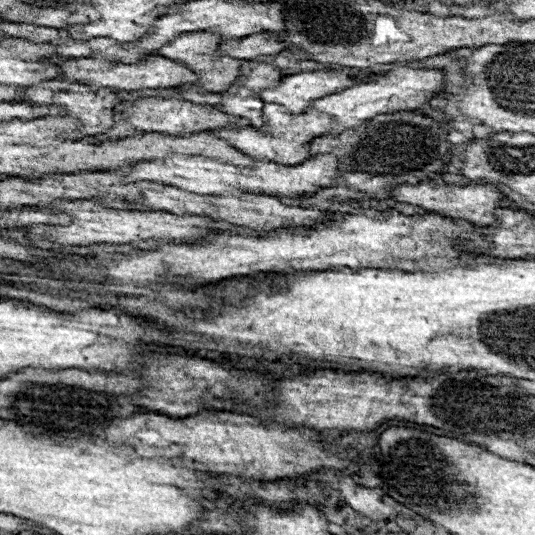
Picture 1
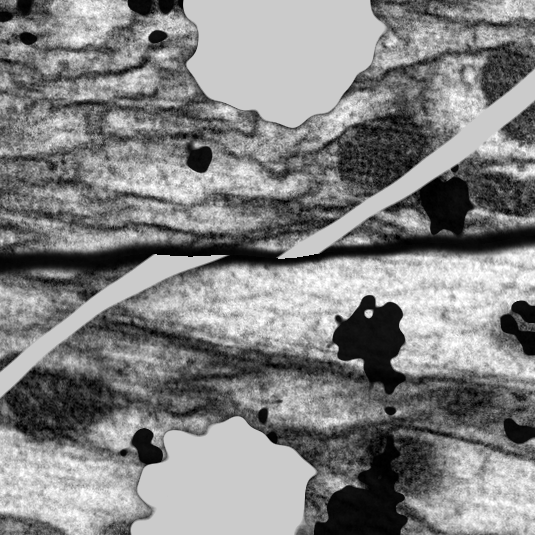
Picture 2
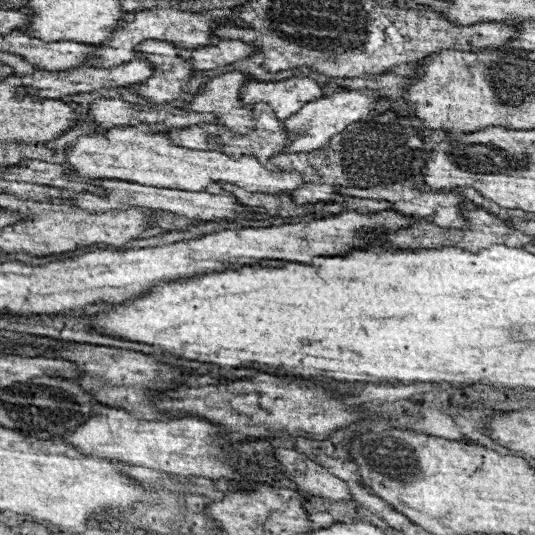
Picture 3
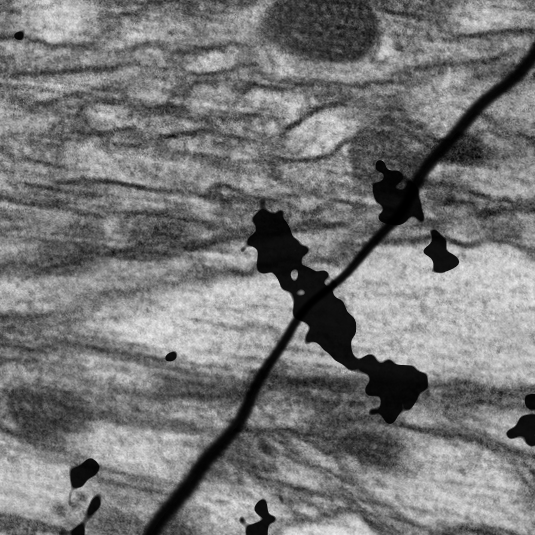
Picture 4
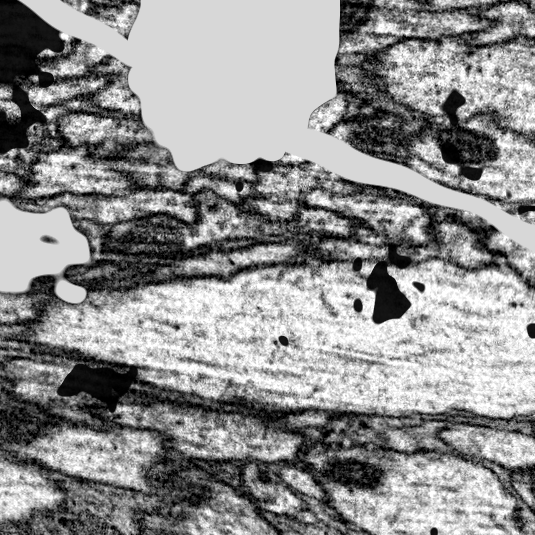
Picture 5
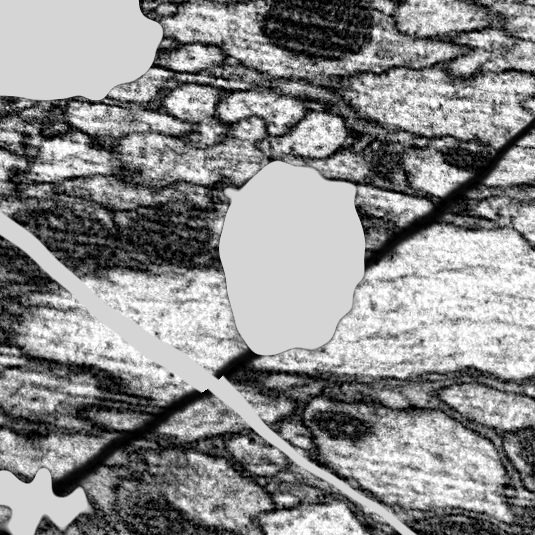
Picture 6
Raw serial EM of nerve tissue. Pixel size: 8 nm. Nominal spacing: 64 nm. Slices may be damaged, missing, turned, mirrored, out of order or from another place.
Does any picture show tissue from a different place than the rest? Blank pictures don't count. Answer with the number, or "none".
none

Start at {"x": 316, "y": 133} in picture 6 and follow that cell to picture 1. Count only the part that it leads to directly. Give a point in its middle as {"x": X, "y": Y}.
{"x": 406, "y": 89}

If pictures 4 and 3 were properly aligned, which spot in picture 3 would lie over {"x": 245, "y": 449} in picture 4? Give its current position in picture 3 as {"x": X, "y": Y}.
{"x": 259, "y": 459}

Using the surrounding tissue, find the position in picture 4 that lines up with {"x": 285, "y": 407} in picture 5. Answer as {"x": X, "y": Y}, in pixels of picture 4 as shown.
{"x": 287, "y": 379}

